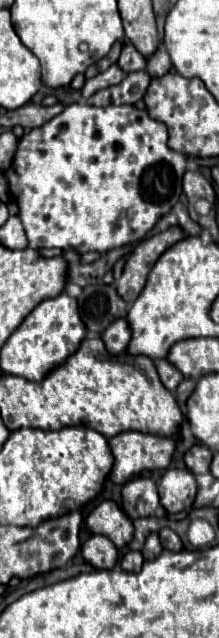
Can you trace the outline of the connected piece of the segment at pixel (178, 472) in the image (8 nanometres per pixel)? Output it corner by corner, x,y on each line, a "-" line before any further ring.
168,469
158,485
160,503
168,513
180,513
192,507
196,497
196,477
188,469

